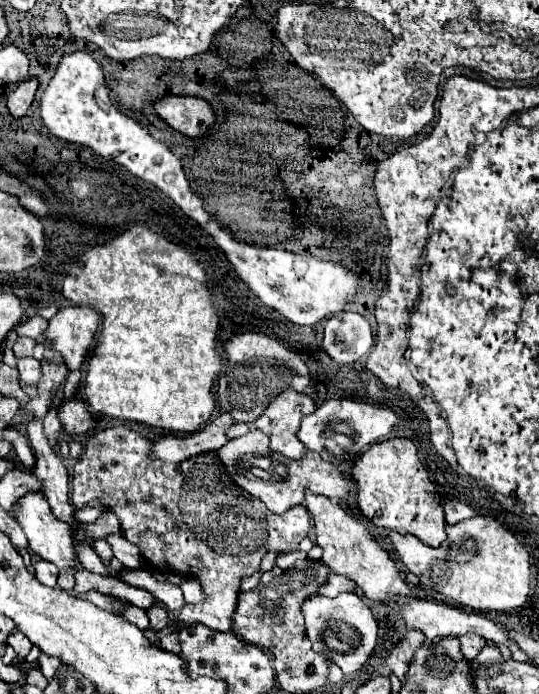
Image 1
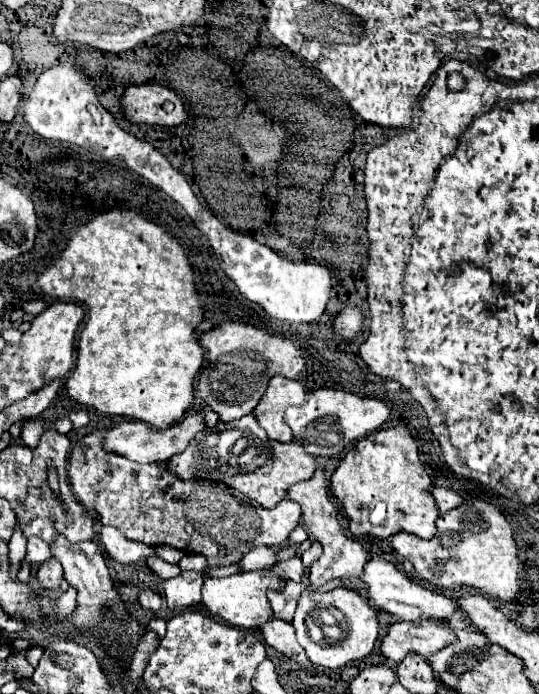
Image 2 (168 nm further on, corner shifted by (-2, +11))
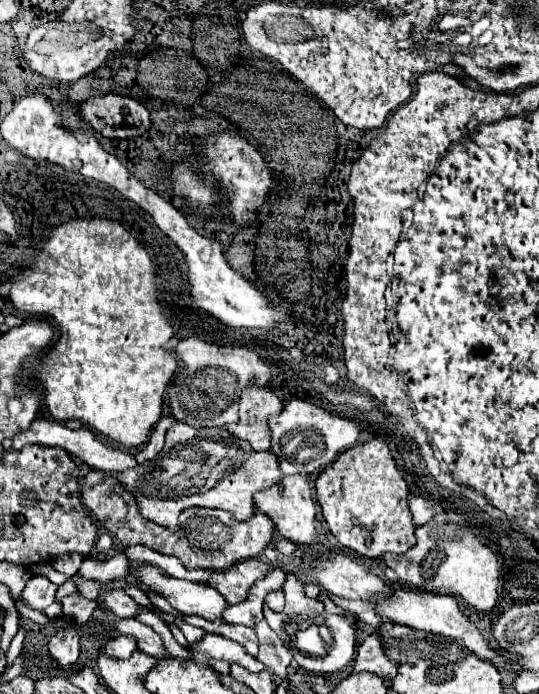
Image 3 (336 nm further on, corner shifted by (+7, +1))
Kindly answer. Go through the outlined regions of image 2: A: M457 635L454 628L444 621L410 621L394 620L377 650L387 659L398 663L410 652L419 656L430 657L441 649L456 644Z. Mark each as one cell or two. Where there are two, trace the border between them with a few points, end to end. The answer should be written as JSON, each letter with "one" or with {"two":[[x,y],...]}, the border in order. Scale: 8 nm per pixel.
{"A":"one"}

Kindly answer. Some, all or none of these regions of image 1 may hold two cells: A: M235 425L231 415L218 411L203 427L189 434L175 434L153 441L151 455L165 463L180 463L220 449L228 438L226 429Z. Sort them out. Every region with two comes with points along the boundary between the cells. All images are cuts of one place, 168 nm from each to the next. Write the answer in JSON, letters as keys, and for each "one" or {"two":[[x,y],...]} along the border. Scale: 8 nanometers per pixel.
{"A":"one"}

